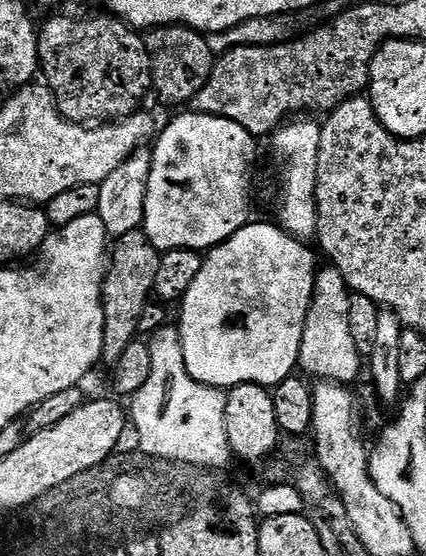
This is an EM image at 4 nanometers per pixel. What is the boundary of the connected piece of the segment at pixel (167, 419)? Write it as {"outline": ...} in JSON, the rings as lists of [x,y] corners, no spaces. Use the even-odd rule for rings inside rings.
{"outline":[[[177,326],[160,328],[157,333],[149,336],[148,342],[152,353],[152,373],[148,373],[148,381],[129,400],[130,407],[128,403],[133,430],[134,427],[138,430],[137,446],[144,454],[150,454],[154,458],[187,463],[199,469],[228,466],[230,459],[232,460],[232,452],[228,445],[228,429],[224,425],[226,391],[221,387],[209,387],[191,377],[184,361],[182,338]]]}

